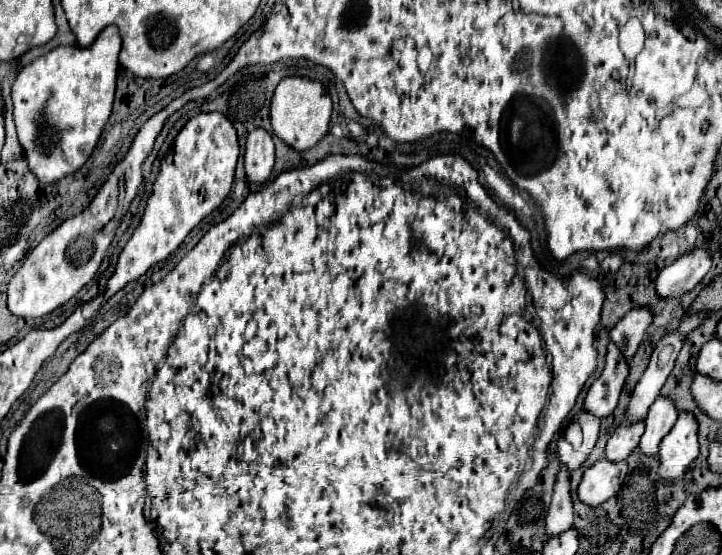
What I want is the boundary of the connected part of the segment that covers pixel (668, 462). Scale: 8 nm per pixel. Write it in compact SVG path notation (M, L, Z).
M680 413L672 431L660 443L660 467L658 477L662 483L676 483L692 461L698 457L698 425L690 413Z

